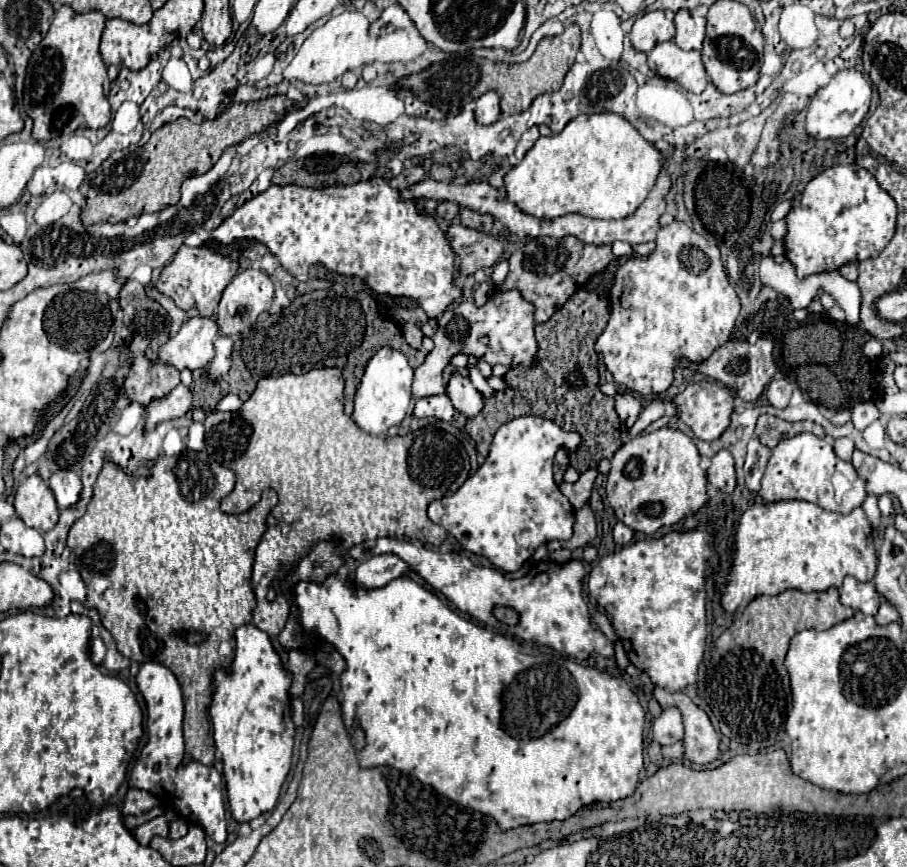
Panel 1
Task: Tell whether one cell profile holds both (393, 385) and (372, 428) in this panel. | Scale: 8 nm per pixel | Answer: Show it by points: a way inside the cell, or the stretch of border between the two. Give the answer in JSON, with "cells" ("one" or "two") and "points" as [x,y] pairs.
{"cells":"one","points":[[380,406]]}

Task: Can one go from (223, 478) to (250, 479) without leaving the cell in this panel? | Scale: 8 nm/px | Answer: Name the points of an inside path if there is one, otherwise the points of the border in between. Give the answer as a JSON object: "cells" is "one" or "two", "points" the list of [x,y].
{"cells":"two","points":[[209,455],[213,460],[234,472],[233,491],[221,500],[220,506]]}

